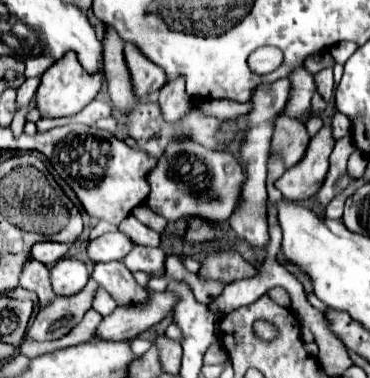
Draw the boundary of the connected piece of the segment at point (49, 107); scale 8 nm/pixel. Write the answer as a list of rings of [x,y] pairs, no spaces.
[[[67,53],[41,75],[41,85],[37,89],[37,109],[45,117],[75,115],[97,97],[103,81],[105,81],[105,73],[89,73],[87,69],[83,69],[75,53]]]

